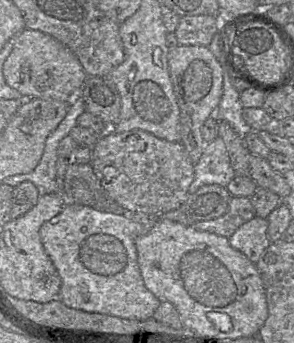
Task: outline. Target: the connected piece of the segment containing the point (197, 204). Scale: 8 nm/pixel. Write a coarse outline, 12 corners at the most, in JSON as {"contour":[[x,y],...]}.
{"contour":[[203,185],[179,210],[193,221],[227,212],[231,197],[224,186]]}

